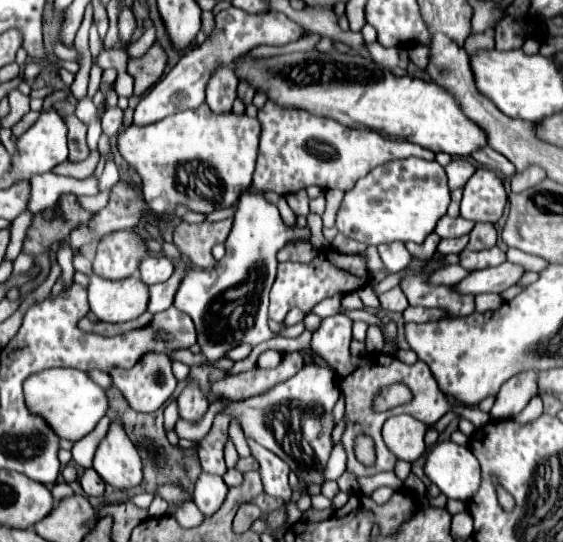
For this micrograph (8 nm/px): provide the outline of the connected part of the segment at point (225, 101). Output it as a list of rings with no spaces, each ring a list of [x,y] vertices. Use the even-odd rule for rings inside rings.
[[[218,67],[206,89],[206,103],[214,113],[230,113],[236,99],[238,79],[232,67]]]

